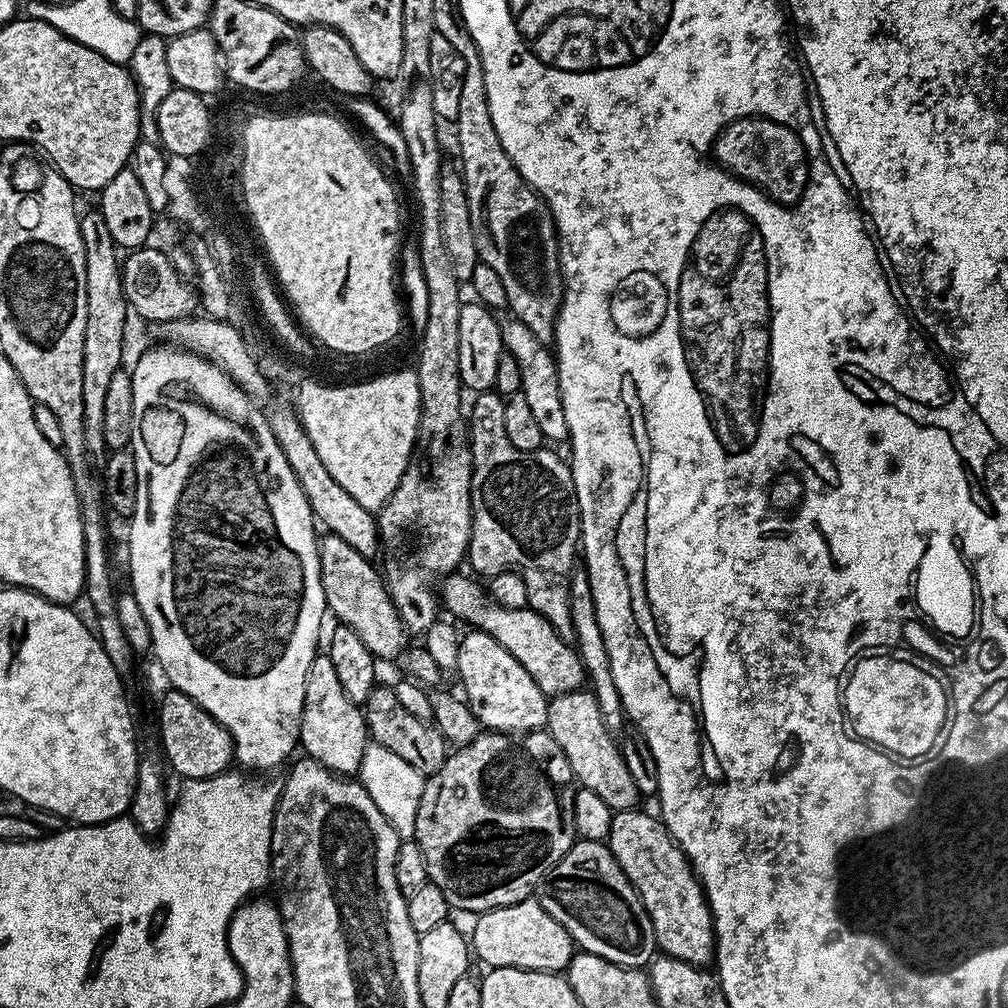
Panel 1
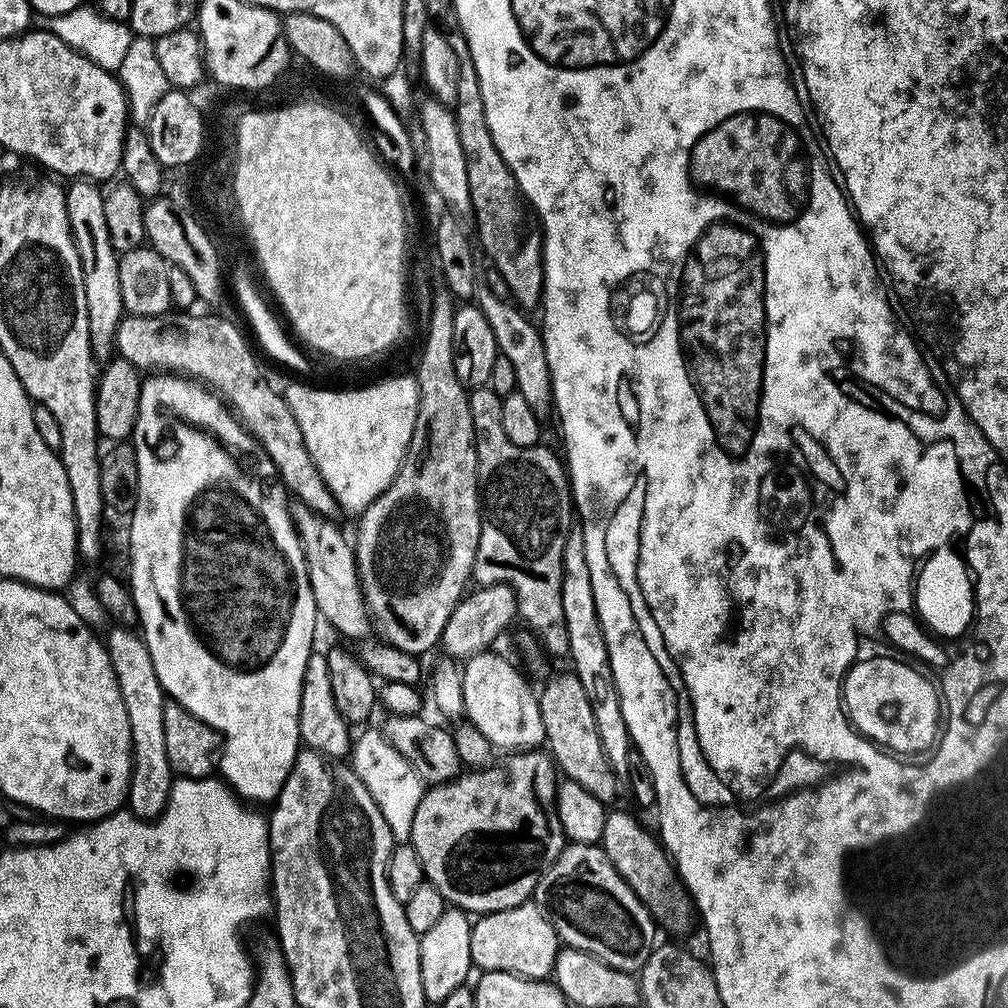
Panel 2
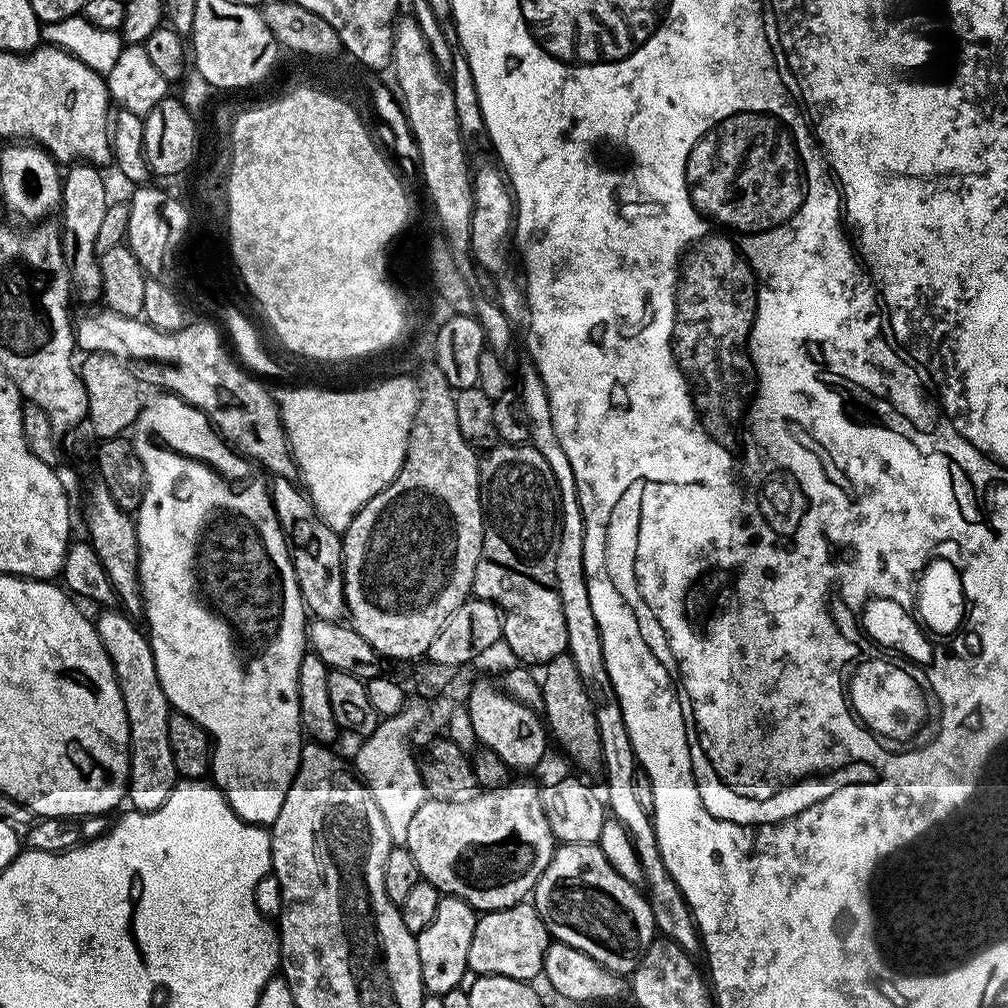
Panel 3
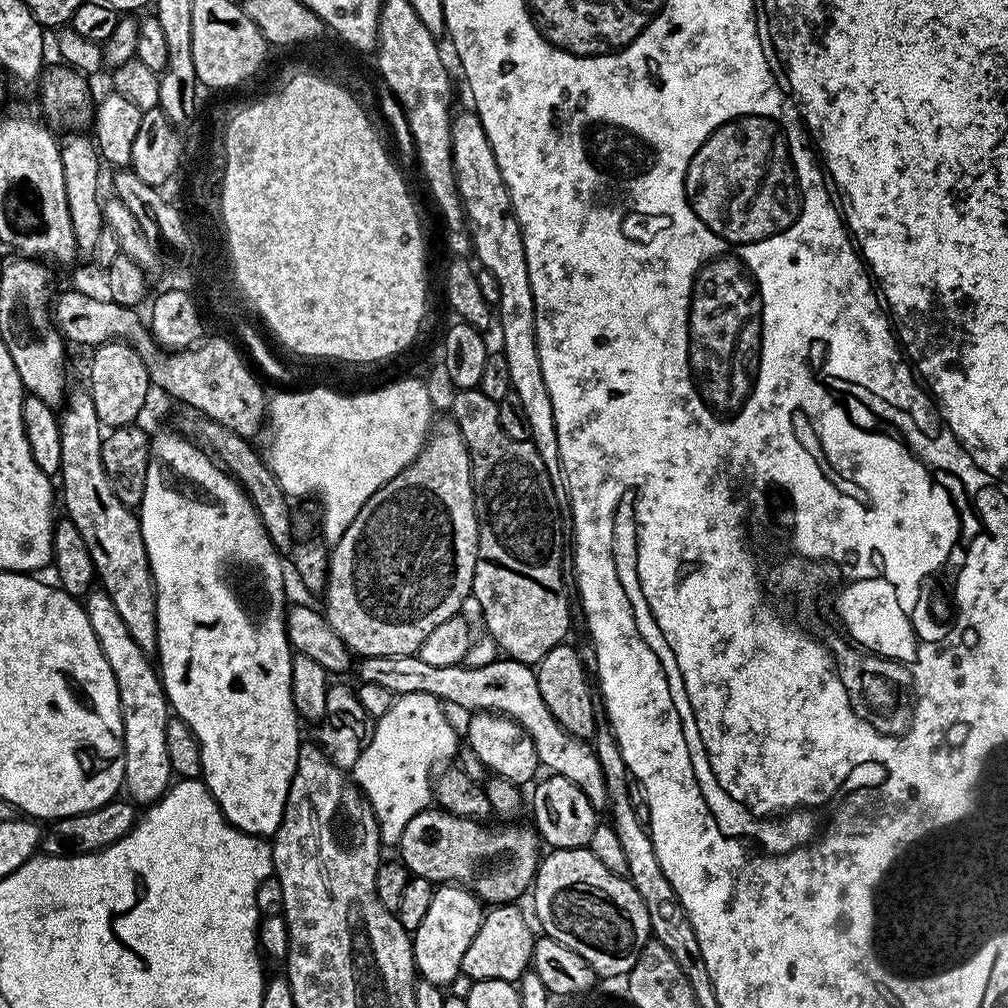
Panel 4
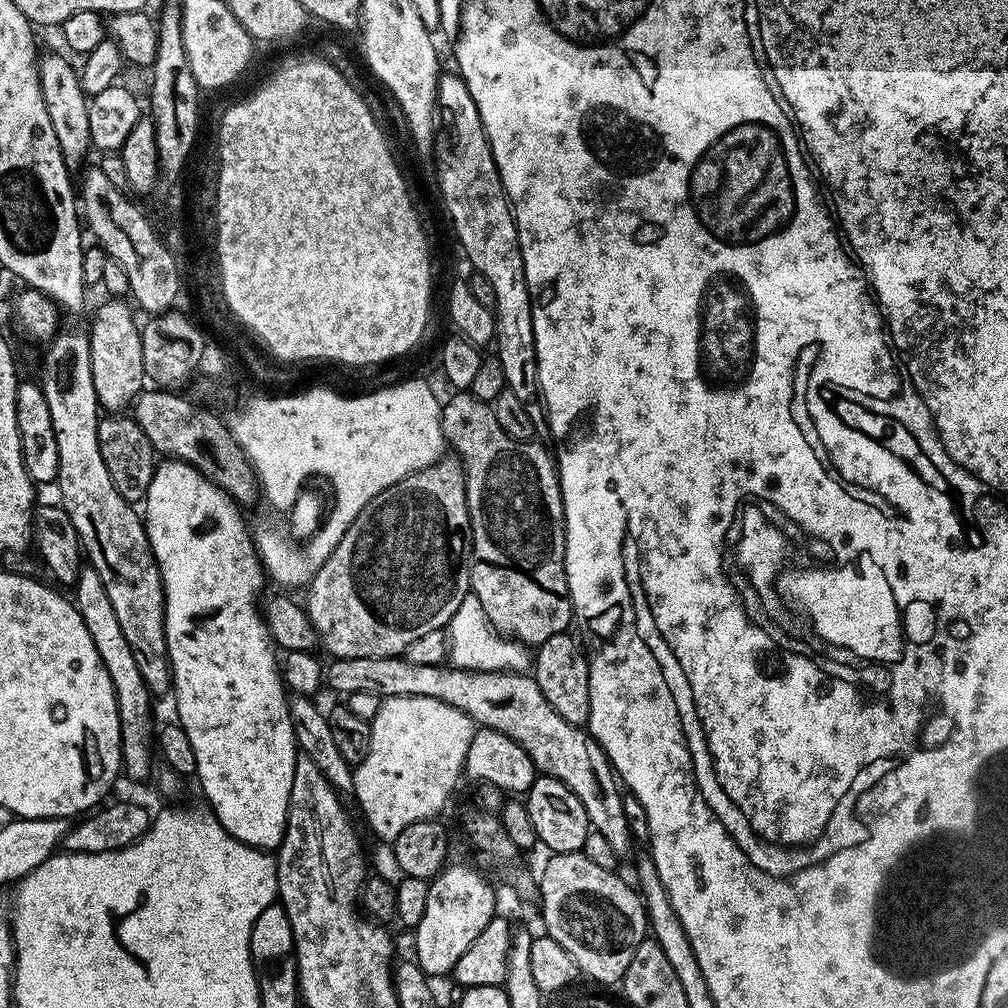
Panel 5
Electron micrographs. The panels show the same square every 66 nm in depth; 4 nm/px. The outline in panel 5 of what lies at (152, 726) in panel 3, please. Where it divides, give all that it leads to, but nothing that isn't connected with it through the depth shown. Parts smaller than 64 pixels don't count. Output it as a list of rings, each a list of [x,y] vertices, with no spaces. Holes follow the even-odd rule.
[[[91,566],[81,567],[74,585],[74,603],[78,614],[82,614],[82,622],[86,622],[86,630],[94,638],[94,646],[110,674],[110,682],[116,691],[116,705],[120,715],[120,759],[122,772],[132,780],[144,780],[152,772],[152,752],[154,756],[154,728],[152,732],[152,700],[153,693],[142,678],[142,670],[138,670],[138,662],[134,660],[134,650],[130,650],[130,642],[126,642],[126,634],[122,634],[122,626],[118,626],[118,617],[114,615],[114,605],[106,594],[106,586],[102,586],[102,578],[98,578],[98,570]]]

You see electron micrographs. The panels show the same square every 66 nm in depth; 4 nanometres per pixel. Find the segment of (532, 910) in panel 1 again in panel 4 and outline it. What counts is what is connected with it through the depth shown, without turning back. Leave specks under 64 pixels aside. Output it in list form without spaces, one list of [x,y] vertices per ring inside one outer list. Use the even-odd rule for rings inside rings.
[[[515,903],[497,904],[489,907],[484,913],[484,921],[480,924],[478,934],[474,934],[474,942],[470,942],[466,954],[462,954],[461,973],[469,981],[478,980],[511,980],[519,981],[532,963],[533,925],[516,909]]]

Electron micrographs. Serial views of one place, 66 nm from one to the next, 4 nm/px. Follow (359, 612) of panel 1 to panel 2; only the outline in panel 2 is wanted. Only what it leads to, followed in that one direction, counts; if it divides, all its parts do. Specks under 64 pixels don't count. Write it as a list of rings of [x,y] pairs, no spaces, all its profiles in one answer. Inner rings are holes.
[[[300,501],[291,506],[291,518],[300,536],[303,556],[306,558],[307,574],[317,615],[324,619],[342,635],[361,642],[371,637],[374,626],[365,606],[364,596],[360,593],[360,577],[356,568],[355,547],[340,532],[329,517],[318,515]]]

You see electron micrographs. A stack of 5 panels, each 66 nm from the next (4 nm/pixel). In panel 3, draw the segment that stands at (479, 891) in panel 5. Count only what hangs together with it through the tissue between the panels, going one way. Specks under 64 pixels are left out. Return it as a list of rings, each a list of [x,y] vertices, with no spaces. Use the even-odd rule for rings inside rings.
[[[441,895],[434,922],[430,922],[426,930],[415,933],[425,993],[441,997],[465,983],[464,976],[469,975],[470,938],[474,938],[477,919],[476,909],[469,906],[466,901],[459,900],[456,896]]]

